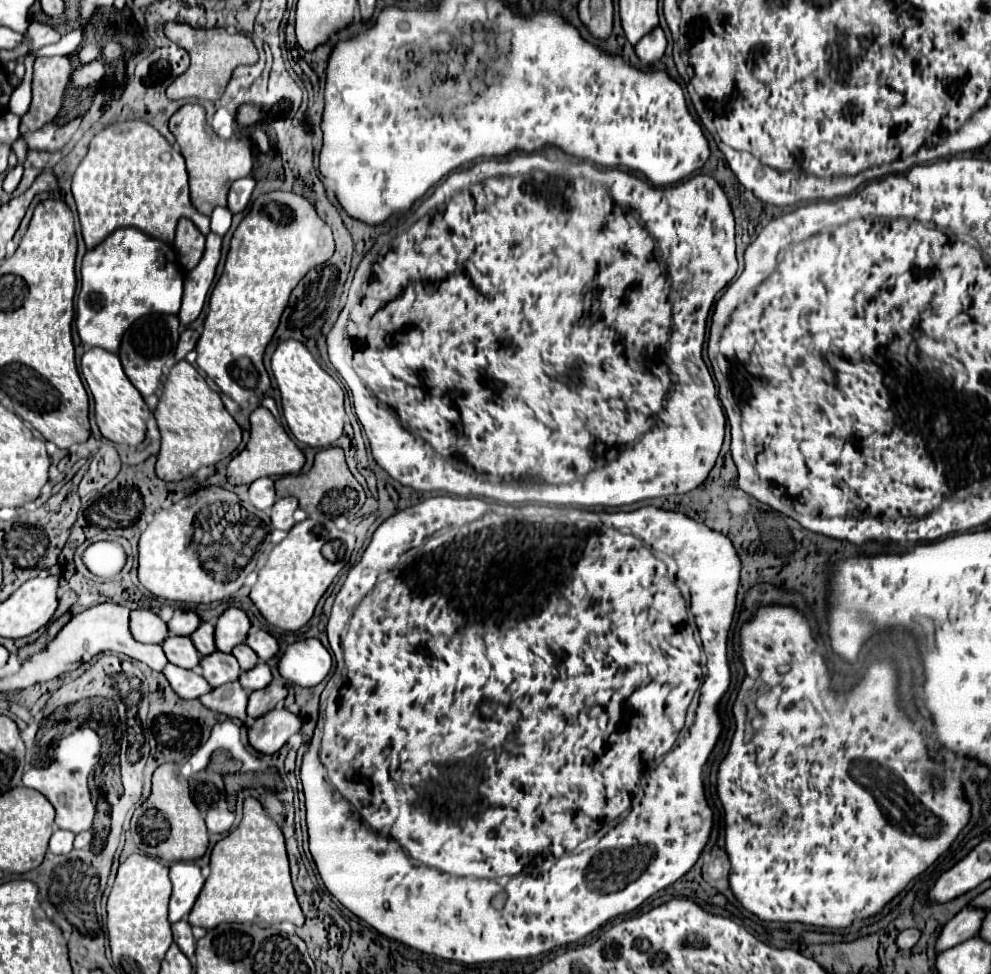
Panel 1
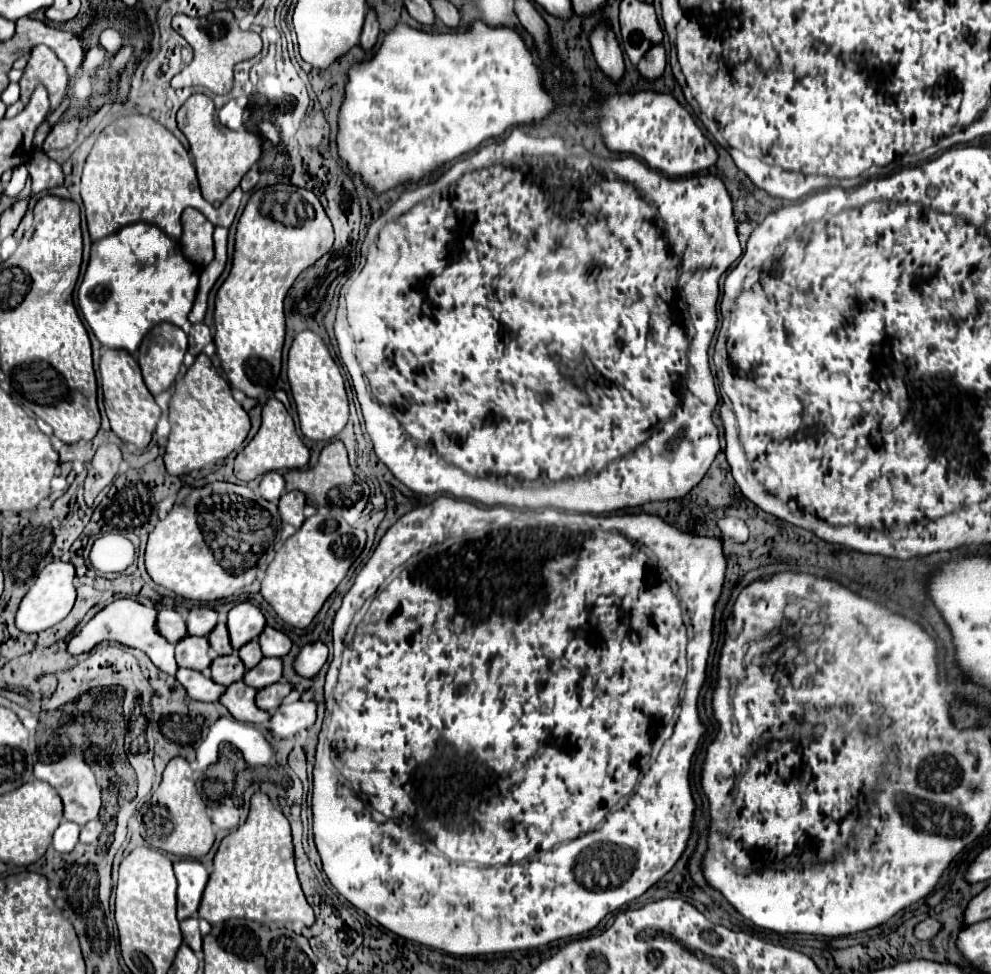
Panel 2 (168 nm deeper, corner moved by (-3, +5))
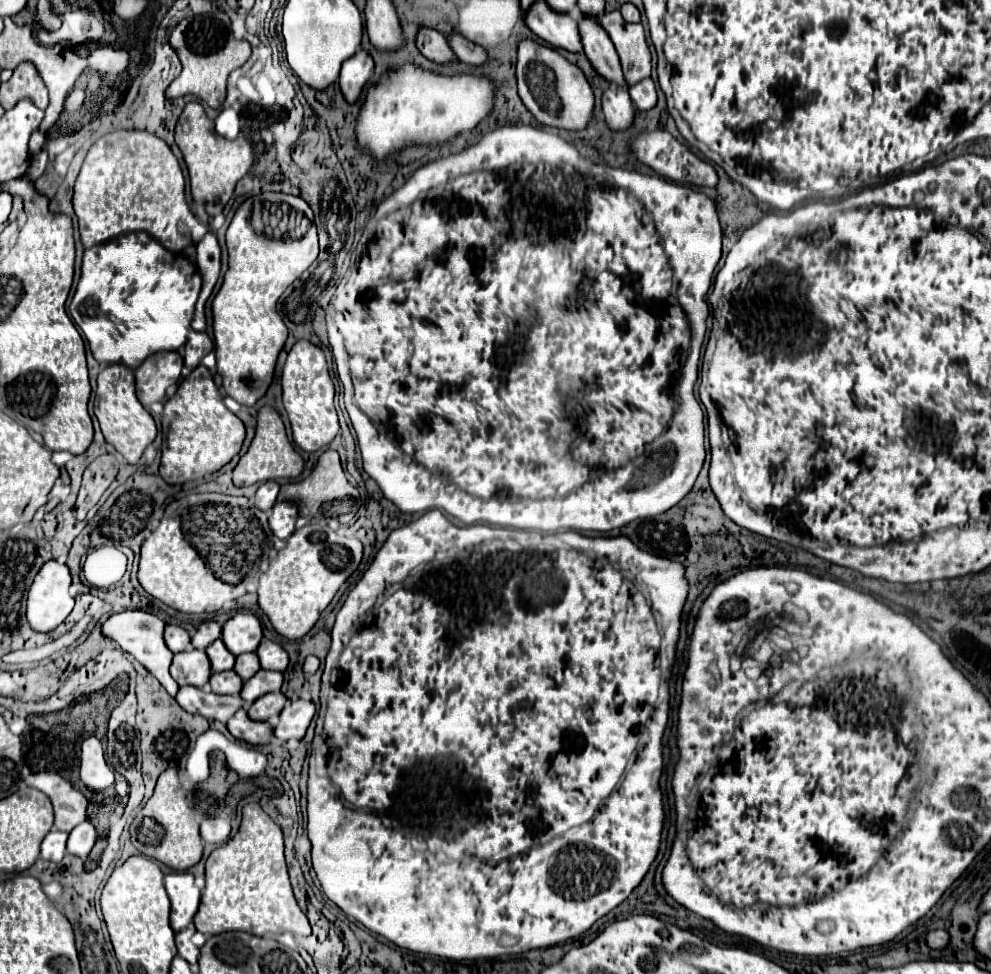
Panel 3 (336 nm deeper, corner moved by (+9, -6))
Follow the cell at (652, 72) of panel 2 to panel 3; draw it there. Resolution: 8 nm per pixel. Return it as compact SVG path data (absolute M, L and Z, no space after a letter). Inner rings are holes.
M643 79L637 85L629 87L629 95L639 111L649 111L657 105L657 91L655 91L655 83L651 79Z

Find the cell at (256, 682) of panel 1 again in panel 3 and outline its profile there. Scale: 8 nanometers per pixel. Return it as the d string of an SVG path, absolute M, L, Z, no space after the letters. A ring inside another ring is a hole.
M261 669L257 675L253 675L249 681L245 681L243 691L241 691L241 697L245 699L247 705L251 705L251 703L257 701L261 695L279 691L281 685L283 685L283 673Z

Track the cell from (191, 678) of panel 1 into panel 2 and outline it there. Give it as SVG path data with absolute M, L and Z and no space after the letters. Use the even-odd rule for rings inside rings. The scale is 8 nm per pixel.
M179 668L175 676L183 684L187 694L199 702L217 702L219 696L225 692L225 686L215 684L211 678L203 676L201 672L195 672L195 670Z

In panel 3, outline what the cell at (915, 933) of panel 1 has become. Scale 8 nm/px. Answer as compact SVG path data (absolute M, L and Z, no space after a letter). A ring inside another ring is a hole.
M945 929L939 931L929 931L927 933L927 945L933 949L943 949L949 943L949 933Z

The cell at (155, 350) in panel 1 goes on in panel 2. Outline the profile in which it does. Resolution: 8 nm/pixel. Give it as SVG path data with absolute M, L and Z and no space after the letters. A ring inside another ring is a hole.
M161 322L147 332L139 350L135 352L135 358L141 366L145 386L153 396L173 384L185 352L187 334L175 324Z

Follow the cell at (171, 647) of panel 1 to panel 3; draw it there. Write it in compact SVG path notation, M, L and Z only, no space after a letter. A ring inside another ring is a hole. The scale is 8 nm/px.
M187 649L183 653L177 653L173 657L171 665L171 677L183 687L183 685L193 685L193 687L205 687L211 675L211 663L205 651L197 649Z

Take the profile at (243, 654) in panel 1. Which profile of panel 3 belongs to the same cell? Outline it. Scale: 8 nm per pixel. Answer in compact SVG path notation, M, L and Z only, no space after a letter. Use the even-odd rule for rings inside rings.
M243 653L243 655L237 657L233 669L235 669L235 673L237 673L243 681L247 681L247 679L251 679L251 677L261 669L259 657L257 657L255 653Z

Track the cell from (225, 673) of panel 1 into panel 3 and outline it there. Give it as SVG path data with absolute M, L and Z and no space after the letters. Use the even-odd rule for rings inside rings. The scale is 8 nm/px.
M221 671L213 673L209 679L211 691L219 695L239 695L243 687L243 679L235 671Z

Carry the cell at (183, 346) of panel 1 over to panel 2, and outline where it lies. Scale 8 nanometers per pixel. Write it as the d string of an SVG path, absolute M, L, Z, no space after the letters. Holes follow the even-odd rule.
M193 324L191 332L189 332L189 354L197 356L211 340L213 340L213 336L205 324Z

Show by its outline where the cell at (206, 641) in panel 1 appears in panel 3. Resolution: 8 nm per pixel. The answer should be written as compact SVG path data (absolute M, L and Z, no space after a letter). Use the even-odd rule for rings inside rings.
M217 639L215 643L211 643L207 647L207 655L211 659L213 671L229 671L235 665L235 655L225 647L225 643L221 639Z

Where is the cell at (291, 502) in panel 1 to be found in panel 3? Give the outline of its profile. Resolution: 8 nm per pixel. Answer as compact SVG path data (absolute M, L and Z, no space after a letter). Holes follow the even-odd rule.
M275 503L269 515L269 525L273 535L279 539L287 539L295 531L295 521L297 521L297 505L295 503Z

